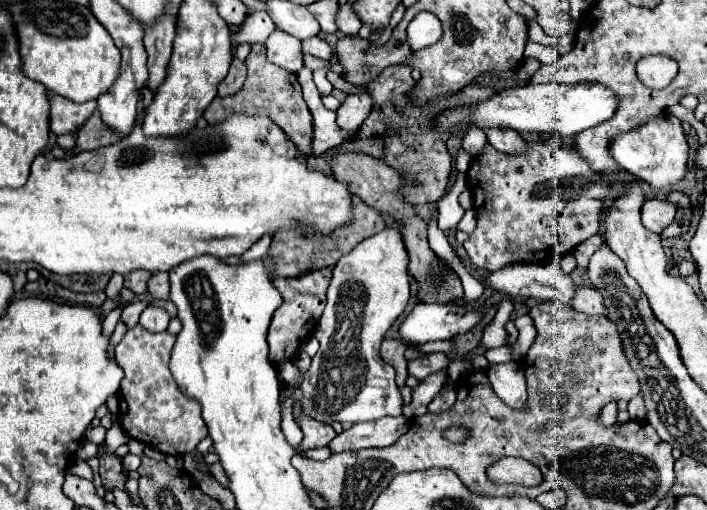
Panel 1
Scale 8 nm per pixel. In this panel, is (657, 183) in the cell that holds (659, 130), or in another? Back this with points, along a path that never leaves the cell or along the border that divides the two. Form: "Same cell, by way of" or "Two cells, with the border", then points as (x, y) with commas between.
Same cell, by way of (667, 156)

